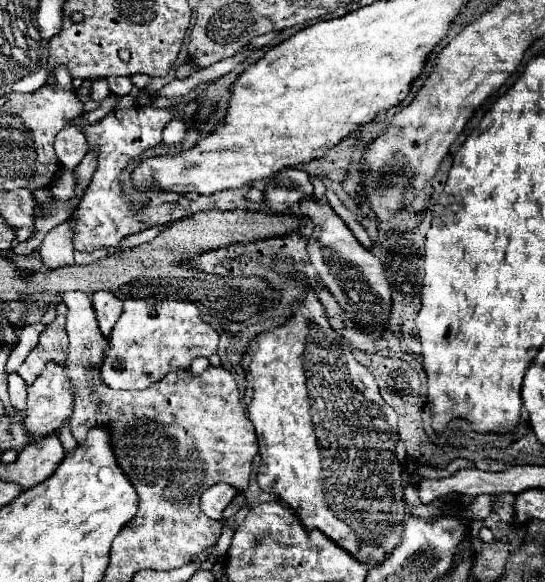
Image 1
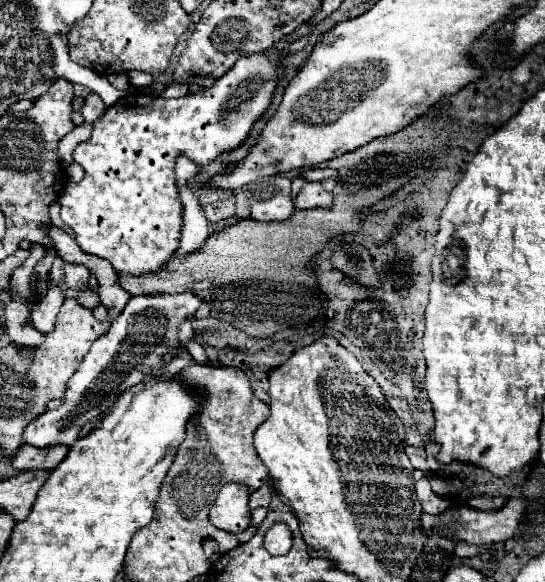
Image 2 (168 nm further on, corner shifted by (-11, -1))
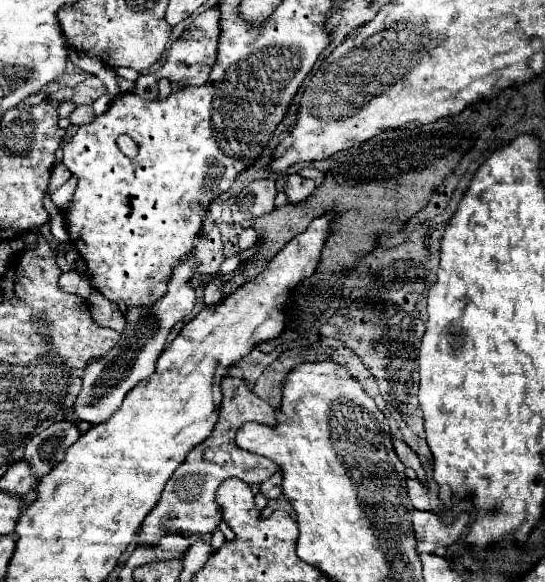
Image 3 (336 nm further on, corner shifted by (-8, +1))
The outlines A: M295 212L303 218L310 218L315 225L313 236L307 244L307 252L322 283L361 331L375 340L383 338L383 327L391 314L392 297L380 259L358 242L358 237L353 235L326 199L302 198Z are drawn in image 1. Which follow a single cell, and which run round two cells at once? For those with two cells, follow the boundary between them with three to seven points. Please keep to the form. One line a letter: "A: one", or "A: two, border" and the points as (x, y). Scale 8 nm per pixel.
A: one

